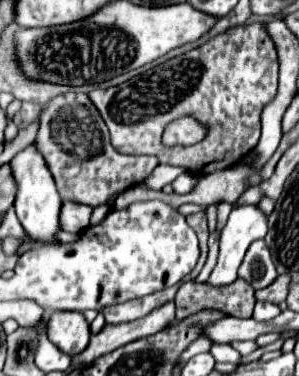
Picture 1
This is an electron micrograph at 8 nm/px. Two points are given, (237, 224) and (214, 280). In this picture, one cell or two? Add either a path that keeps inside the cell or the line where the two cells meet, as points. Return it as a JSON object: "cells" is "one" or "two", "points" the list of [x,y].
{"cells":"one","points":[[219,269]]}

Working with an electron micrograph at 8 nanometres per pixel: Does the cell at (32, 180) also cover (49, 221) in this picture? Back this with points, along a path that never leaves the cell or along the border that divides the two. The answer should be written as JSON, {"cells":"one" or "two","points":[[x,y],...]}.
{"cells":"one","points":[[38,199]]}

